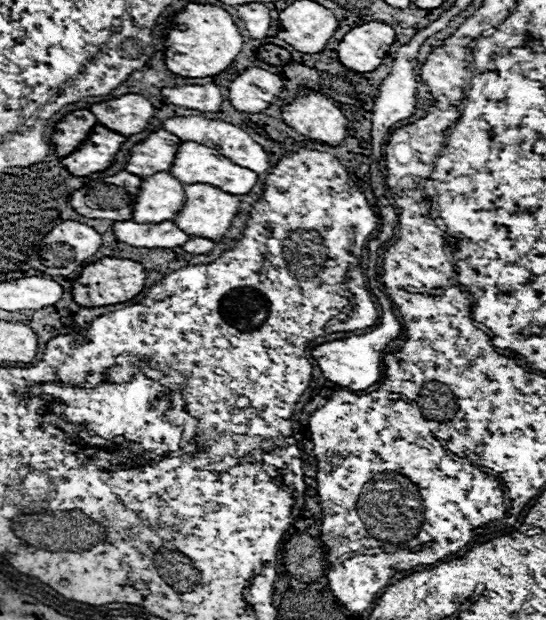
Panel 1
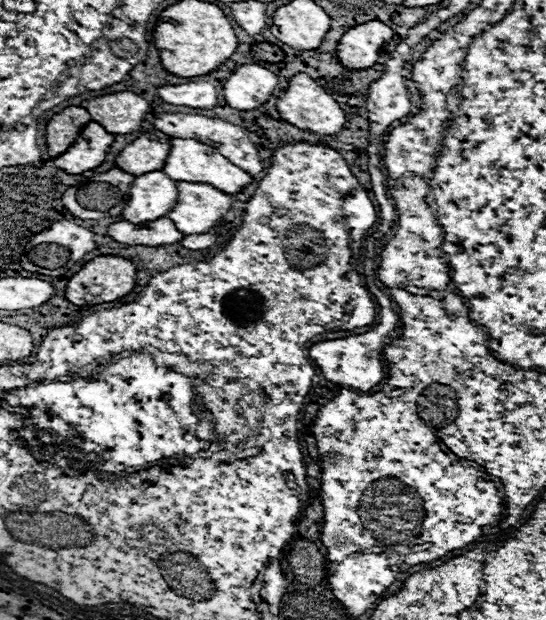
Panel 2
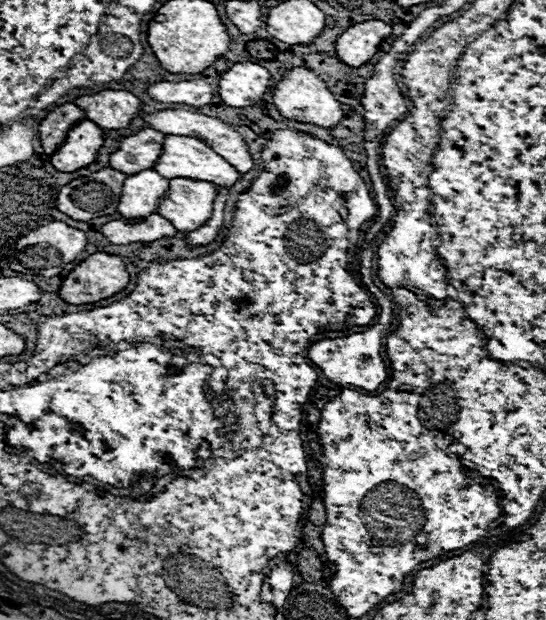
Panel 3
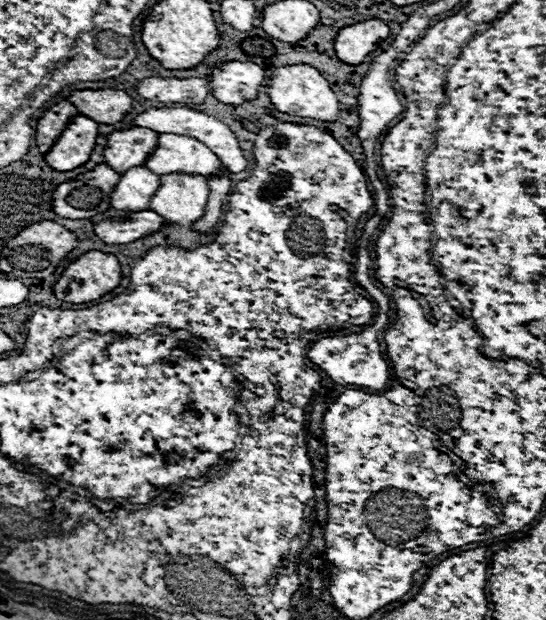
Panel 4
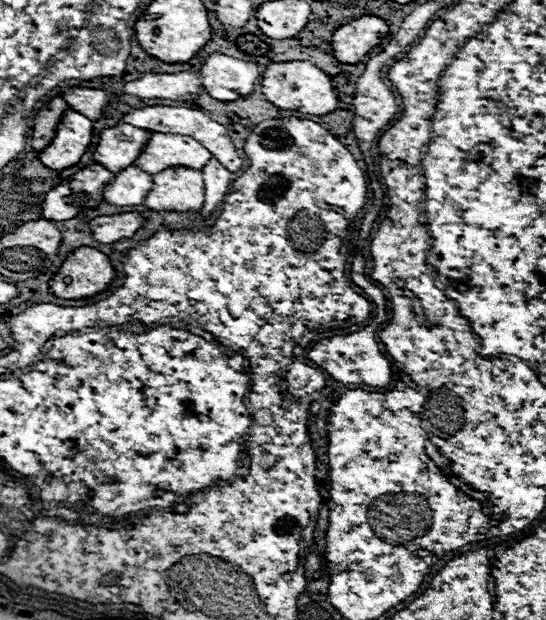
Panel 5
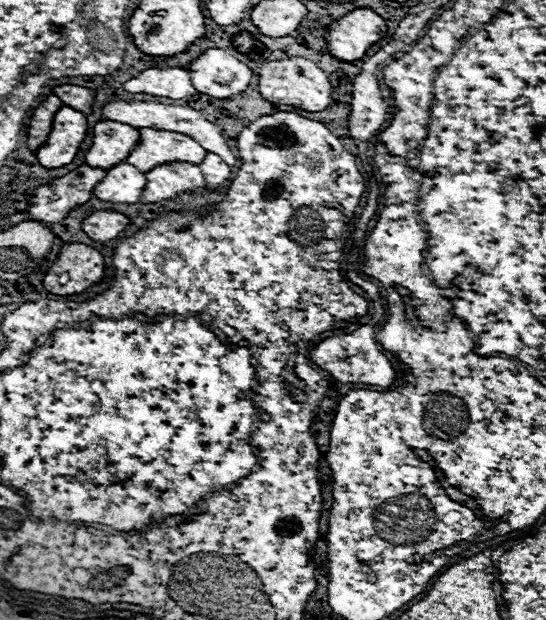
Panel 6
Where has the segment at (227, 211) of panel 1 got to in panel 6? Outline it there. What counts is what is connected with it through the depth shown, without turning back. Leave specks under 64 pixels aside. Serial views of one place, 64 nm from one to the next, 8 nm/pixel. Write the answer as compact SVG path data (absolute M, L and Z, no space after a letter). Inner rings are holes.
M186 162L156 166L156 170L150 170L146 178L148 186L144 188L144 198L140 200L144 204L170 200L180 194L190 194L192 190L204 190L204 176L200 166L192 166Z

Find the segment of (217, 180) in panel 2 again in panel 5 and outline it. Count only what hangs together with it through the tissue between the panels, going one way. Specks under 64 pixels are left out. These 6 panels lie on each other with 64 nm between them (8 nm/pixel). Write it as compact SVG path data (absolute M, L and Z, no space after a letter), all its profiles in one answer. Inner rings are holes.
M152 132L144 154L140 154L140 158L136 160L136 166L140 166L148 174L156 174L174 166L202 170L210 158L212 154L190 136Z

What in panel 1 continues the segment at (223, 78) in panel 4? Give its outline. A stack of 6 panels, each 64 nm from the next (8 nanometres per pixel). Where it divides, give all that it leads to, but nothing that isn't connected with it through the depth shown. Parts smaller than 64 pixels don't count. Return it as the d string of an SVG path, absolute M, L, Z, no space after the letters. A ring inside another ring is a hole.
M248 68L230 84L230 104L248 114L266 110L286 88L284 80L262 68Z

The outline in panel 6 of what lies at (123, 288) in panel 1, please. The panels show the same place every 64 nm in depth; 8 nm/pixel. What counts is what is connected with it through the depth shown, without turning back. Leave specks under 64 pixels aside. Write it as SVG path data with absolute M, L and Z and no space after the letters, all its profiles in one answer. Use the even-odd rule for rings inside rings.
M66 244L44 276L44 288L58 296L82 294L106 278L104 258L86 244Z

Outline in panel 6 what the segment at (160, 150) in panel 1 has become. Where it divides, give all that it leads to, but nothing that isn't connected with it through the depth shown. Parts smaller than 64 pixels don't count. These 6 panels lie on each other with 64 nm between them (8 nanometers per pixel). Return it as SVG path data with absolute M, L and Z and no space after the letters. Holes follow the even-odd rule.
M98 122L94 126L94 144L86 152L86 164L94 168L112 168L126 162L130 152L138 146L140 132L122 122Z

